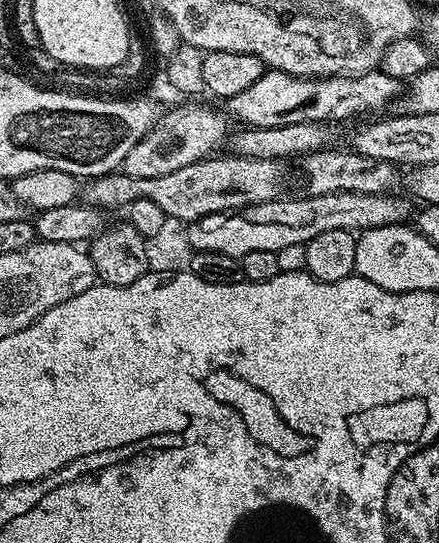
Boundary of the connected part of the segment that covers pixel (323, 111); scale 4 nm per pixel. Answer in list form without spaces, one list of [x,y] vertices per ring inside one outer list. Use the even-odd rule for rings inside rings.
[[[379,68],[376,70],[372,70],[371,72],[367,72],[366,74],[360,74],[359,76],[335,76],[334,78],[300,78],[299,76],[291,76],[290,74],[288,74],[287,72],[283,72],[282,70],[266,69],[265,74],[263,76],[259,76],[259,80],[255,80],[255,84],[251,84],[251,88],[247,88],[243,92],[239,92],[236,96],[231,96],[230,98],[224,99],[223,109],[226,114],[232,116],[234,119],[236,119],[236,121],[238,118],[238,120],[241,121],[240,125],[245,128],[248,128],[250,126],[254,126],[255,128],[283,128],[283,124],[307,124],[308,122],[324,122],[326,124],[334,124],[333,122],[345,122],[348,120],[348,118],[362,117],[361,119],[364,119],[366,116],[373,116],[376,115],[378,112],[381,112],[381,111],[376,112],[376,110],[381,110],[384,108],[384,106],[385,109],[392,107],[393,101],[401,95],[402,89],[403,89],[403,84],[400,82],[400,80],[398,80],[395,76],[387,76],[387,72],[383,72]]]

